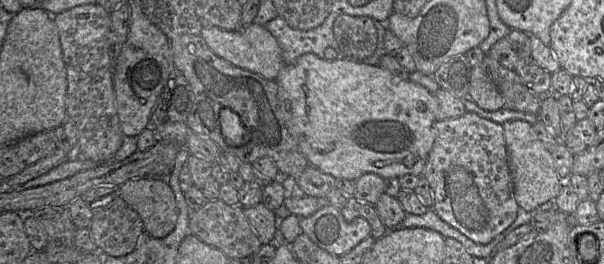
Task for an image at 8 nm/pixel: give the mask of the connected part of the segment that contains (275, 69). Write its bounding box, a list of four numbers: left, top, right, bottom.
[201,23,285,80]

